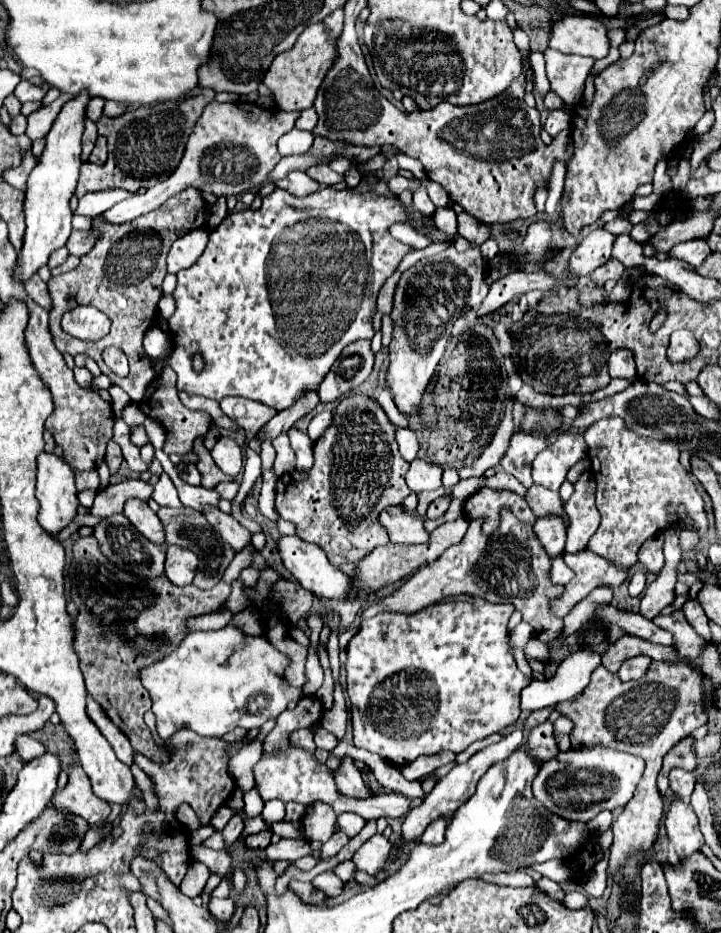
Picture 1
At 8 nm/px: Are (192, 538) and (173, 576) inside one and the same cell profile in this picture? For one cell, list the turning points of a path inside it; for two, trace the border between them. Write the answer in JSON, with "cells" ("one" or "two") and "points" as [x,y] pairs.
{"cells":"two","points":[[167,545],[176,545],[184,547],[185,549],[191,550],[199,558],[199,566],[197,567],[196,577],[194,578],[193,583]]}

